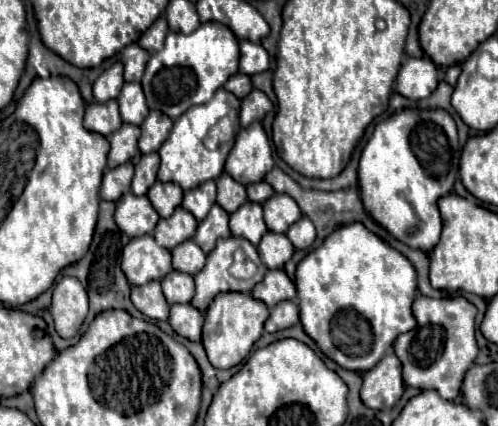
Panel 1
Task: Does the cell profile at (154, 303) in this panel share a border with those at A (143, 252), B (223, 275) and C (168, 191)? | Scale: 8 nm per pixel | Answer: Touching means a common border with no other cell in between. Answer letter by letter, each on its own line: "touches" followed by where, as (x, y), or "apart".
A: touches (145, 282)
B: apart
C: apart

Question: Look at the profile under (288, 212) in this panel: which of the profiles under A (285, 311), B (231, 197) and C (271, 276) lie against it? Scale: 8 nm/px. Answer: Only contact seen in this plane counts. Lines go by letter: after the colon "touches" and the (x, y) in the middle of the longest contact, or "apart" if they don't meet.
A: apart
B: apart
C: apart

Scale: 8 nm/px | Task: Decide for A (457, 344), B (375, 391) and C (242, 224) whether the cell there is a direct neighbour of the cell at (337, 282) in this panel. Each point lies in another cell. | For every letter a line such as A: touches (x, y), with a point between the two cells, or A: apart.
A: touches (412, 327)
B: touches (376, 363)
C: apart

